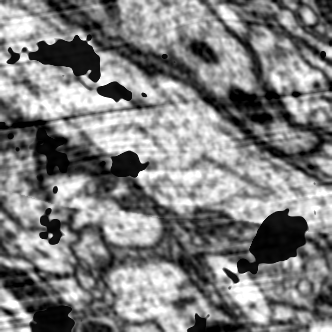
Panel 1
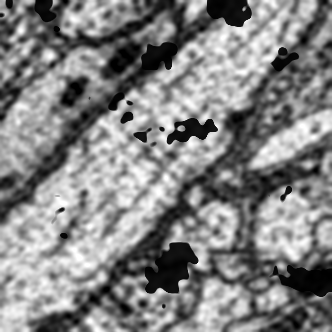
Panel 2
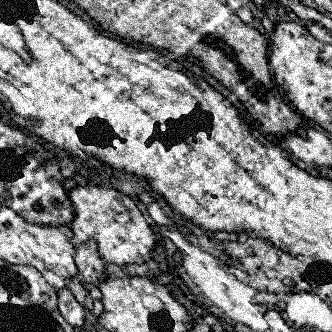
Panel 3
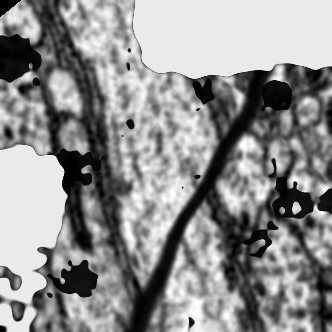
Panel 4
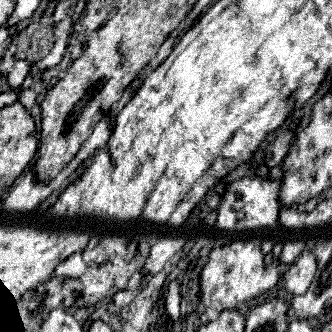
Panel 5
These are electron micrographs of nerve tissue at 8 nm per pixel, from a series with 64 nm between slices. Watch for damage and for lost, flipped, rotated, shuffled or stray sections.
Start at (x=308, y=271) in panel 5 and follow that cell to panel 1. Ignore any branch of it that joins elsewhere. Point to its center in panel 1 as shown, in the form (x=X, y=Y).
(x=69, y=290)

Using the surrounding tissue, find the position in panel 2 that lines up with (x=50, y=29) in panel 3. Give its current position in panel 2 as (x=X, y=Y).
(x=14, y=239)

